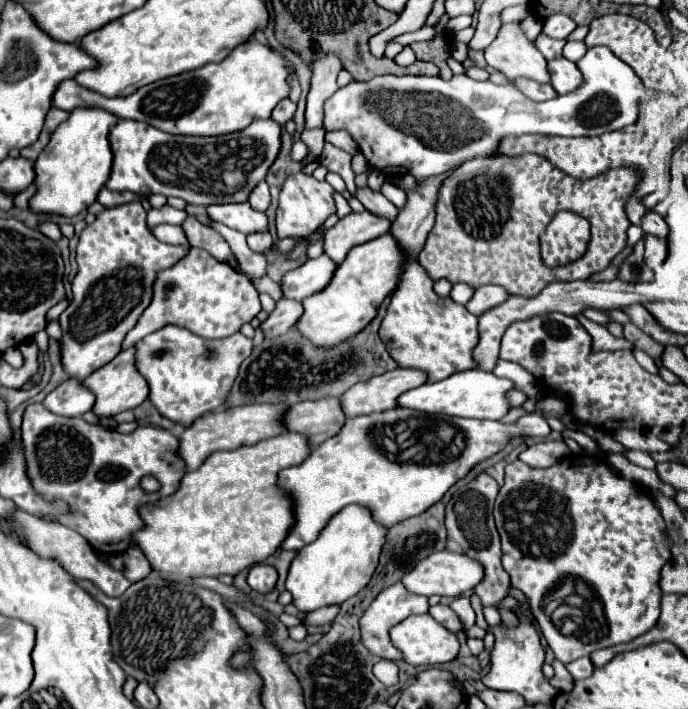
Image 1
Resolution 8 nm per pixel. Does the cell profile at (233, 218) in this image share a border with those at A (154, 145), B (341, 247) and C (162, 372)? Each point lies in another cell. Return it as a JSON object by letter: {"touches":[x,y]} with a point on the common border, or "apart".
{"A":{"touches":[226,203]},"B":"apart","C":"apart"}

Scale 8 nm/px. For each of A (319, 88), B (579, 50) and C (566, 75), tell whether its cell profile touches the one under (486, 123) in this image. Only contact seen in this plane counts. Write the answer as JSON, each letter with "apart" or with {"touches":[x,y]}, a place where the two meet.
{"A":{"touches":[324,103]},"B":{"touches":[582,55]},"C":{"touches":[577,84]}}

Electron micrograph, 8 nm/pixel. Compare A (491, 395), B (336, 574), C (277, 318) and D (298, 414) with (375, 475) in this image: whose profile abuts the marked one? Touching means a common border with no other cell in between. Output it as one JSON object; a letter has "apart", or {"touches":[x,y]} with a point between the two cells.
{"A":{"touches":[446,414]},"B":{"touches":[338,512]},"C":"apart","D":{"touches":[332,437]}}

